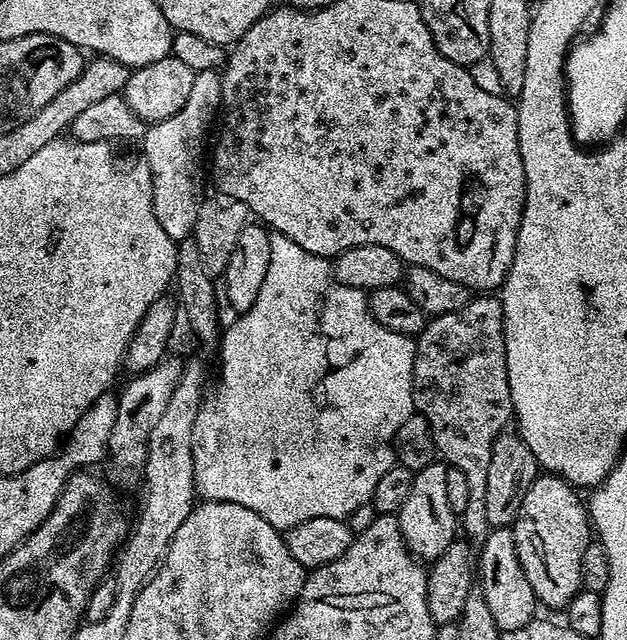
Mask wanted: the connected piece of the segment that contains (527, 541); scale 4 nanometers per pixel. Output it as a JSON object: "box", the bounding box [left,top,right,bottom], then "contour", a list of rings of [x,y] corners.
{"box":[511,474,594,609],"contour":[[[551,474],[537,475],[536,481],[526,490],[522,506],[516,515],[515,524],[511,525],[514,542],[518,550],[518,562],[522,562],[522,571],[530,581],[537,601],[548,608],[567,609],[568,603],[582,590],[582,554],[593,539],[594,529],[590,523],[585,501],[580,500],[581,493],[571,484]]]}

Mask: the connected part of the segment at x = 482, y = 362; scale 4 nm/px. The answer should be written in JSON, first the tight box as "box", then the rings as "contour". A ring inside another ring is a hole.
{"box":[412,294,513,546],"contour":[[[492,294],[473,297],[461,310],[429,319],[416,338],[412,375],[414,410],[426,418],[437,455],[449,467],[462,470],[469,484],[470,499],[466,501],[466,510],[458,513],[458,524],[463,535],[476,546],[484,543],[490,531],[486,518],[486,479],[490,472],[490,458],[493,457],[494,438],[509,425],[513,417],[509,376],[506,374],[504,305],[499,297],[494,297]]]}

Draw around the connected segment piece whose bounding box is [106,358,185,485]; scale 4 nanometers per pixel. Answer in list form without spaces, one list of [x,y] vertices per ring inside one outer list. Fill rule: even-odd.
[[[165,358],[148,371],[133,375],[132,381],[125,386],[124,393],[119,393],[118,418],[114,418],[114,430],[110,430],[106,457],[109,479],[118,478],[136,485],[141,483],[144,464],[147,462],[148,439],[169,405],[170,396],[178,386],[184,363],[180,358]]]

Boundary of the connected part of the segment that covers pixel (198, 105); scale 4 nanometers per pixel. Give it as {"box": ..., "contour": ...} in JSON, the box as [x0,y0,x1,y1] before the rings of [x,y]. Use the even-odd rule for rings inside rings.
{"box":[142,70,222,242],"contour":[[[217,70],[197,72],[190,90],[190,98],[186,98],[186,106],[182,106],[182,110],[178,110],[178,114],[174,114],[165,120],[149,123],[144,129],[142,158],[148,163],[150,178],[152,179],[154,218],[158,218],[162,230],[166,230],[166,234],[170,234],[170,238],[177,242],[187,240],[193,235],[195,222],[198,221],[200,203],[206,196],[206,190],[204,190],[204,180],[206,184],[206,148],[204,152],[204,143],[208,140],[208,123],[215,116],[217,119],[222,108],[220,77],[221,73]]]}

